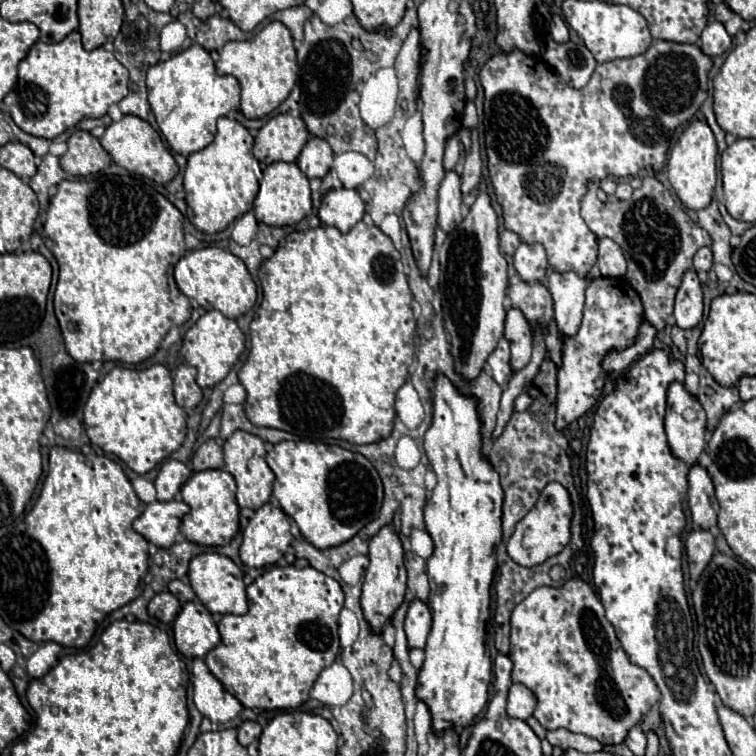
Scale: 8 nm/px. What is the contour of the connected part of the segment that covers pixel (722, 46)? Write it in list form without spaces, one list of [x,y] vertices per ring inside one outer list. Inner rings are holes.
[[[710,22],[700,34],[700,50],[710,58],[722,56],[730,46],[732,46],[732,38],[728,36],[724,24],[720,22]]]

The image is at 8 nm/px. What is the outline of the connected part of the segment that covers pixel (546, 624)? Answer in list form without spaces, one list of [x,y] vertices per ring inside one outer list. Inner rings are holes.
[[[570,578],[562,588],[548,588],[548,586],[542,586],[542,588],[536,588],[528,598],[524,598],[514,610],[512,610],[512,616],[510,616],[510,646],[514,646],[514,656],[512,656],[512,648],[510,648],[510,658],[514,660],[514,668],[512,668],[512,680],[514,682],[522,682],[526,688],[530,688],[538,700],[538,706],[534,710],[534,718],[546,728],[546,730],[558,730],[558,728],[566,728],[570,732],[576,732],[576,734],[584,734],[584,736],[590,736],[594,740],[598,740],[600,744],[622,744],[628,736],[628,732],[646,716],[648,708],[652,708],[658,700],[660,700],[660,690],[658,686],[654,684],[654,680],[650,678],[650,674],[640,668],[640,666],[634,666],[630,664],[626,652],[622,650],[622,644],[620,640],[616,638],[614,634],[614,628],[612,624],[606,620],[604,616],[604,606],[602,602],[598,600],[598,596],[594,594],[594,590],[580,578]]]

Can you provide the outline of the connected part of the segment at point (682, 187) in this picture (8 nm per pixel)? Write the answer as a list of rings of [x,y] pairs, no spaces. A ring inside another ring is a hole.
[[[692,120],[671,147],[668,156],[668,180],[686,208],[702,210],[710,204],[716,184],[716,138],[704,120]]]

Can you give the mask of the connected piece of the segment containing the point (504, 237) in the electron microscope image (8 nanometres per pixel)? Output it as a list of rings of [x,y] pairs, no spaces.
[[[504,230],[504,232],[500,234],[500,246],[502,246],[502,250],[504,250],[506,254],[514,254],[514,250],[518,248],[518,244],[520,244],[520,238],[518,238],[514,232]]]

